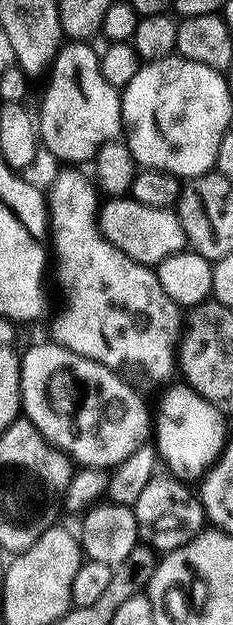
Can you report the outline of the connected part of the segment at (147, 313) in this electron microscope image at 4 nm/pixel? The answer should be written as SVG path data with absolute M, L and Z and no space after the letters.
M68 166L52 180L52 189L47 189L46 203L50 221L50 252L56 255L56 276L64 284L92 284L92 289L80 288L72 300L72 308L64 308L57 318L55 339L62 347L72 348L72 320L96 322L102 333L114 335L119 341L118 351L124 353L128 360L137 360L145 364L152 372L168 376L174 372L174 343L182 331L182 309L173 302L166 290L158 282L155 271L149 265L139 264L125 252L118 250L100 232L98 223L98 189L91 179L88 180L75 167Z

